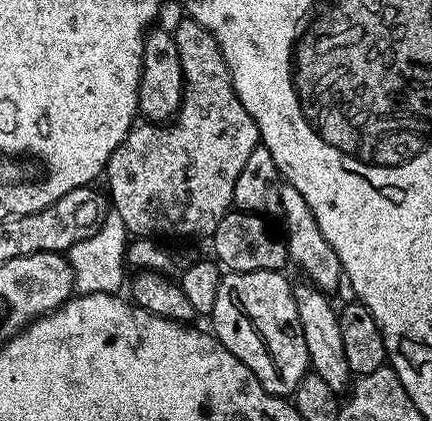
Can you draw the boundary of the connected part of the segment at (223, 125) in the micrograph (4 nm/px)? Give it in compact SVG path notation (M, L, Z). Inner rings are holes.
M188 17L181 19L179 27L172 33L185 82L181 108L168 125L148 121L134 125L129 136L118 145L115 153L111 153L103 175L109 178L107 195L112 210L123 217L123 224L130 236L178 235L181 239L189 239L192 235L212 237L219 221L223 221L233 207L235 181L239 181L239 173L247 157L251 157L251 149L261 143L261 134L251 113L243 109L243 101L239 101L235 93L229 67L213 34L199 25L199 21Z

